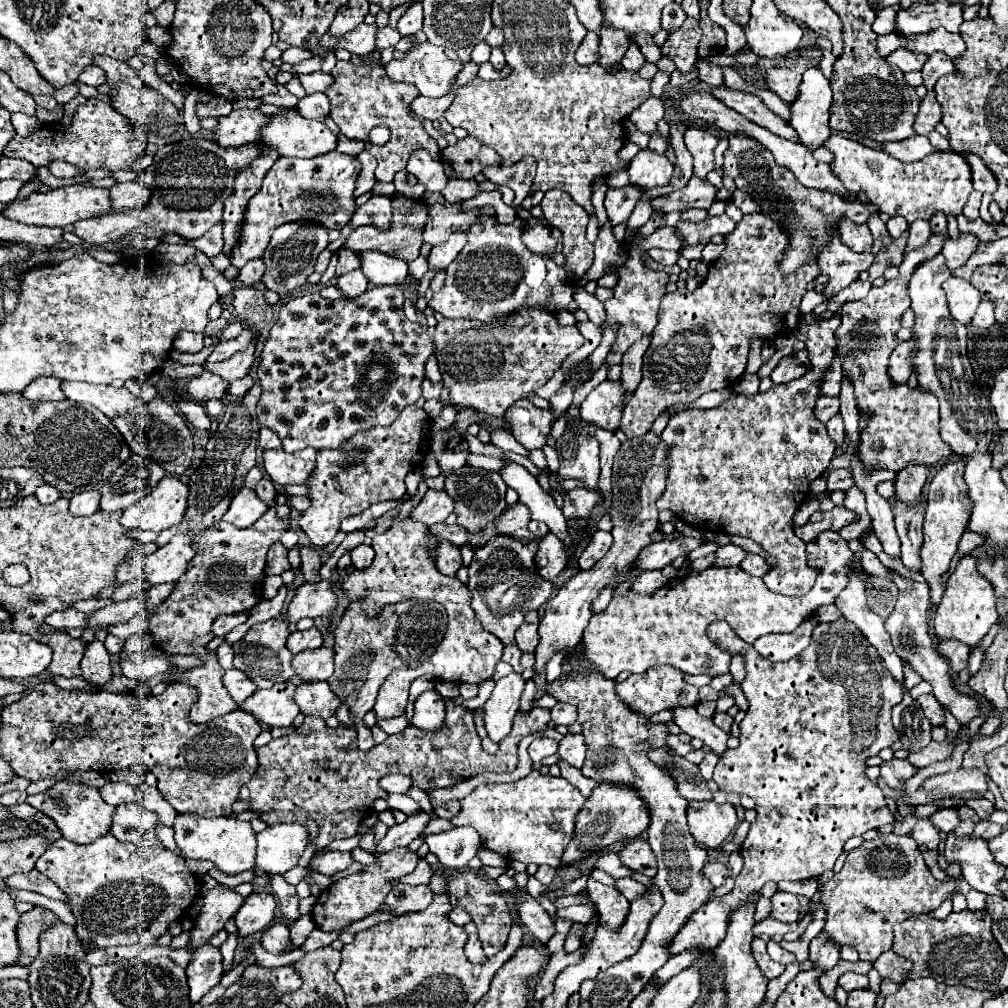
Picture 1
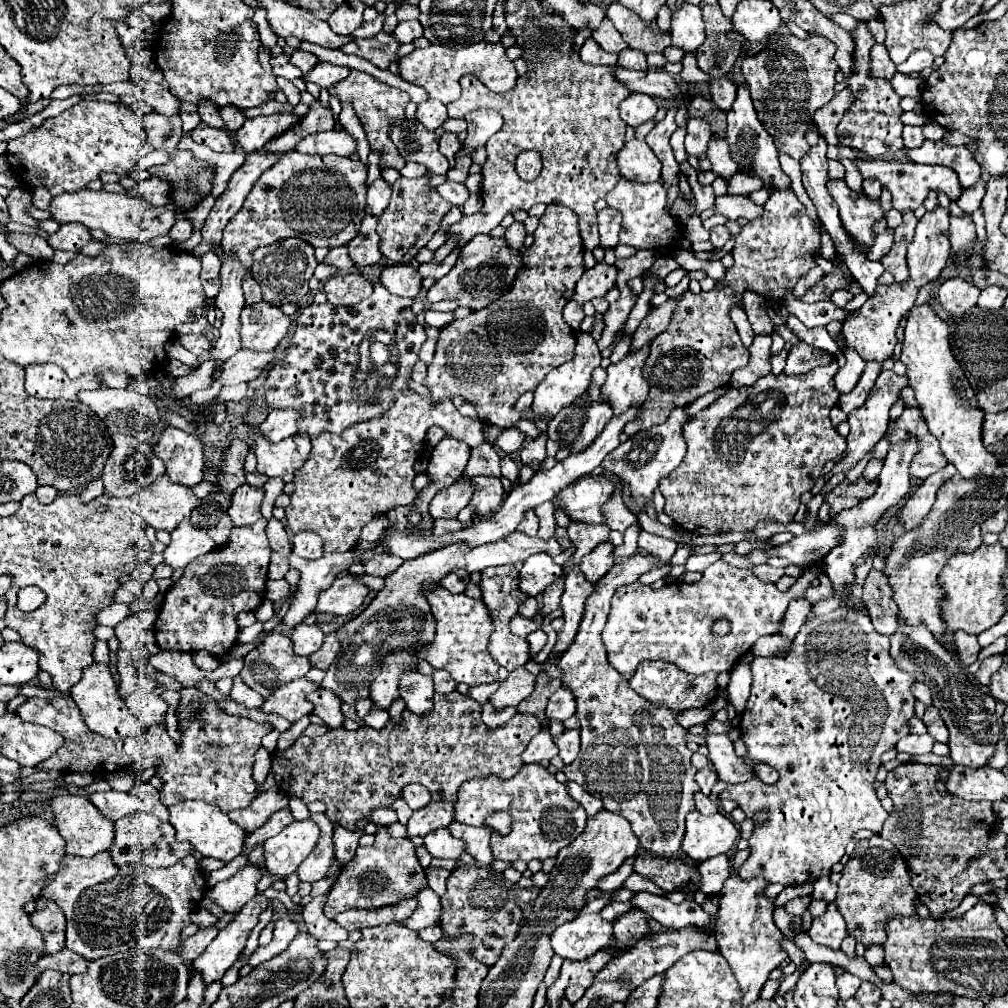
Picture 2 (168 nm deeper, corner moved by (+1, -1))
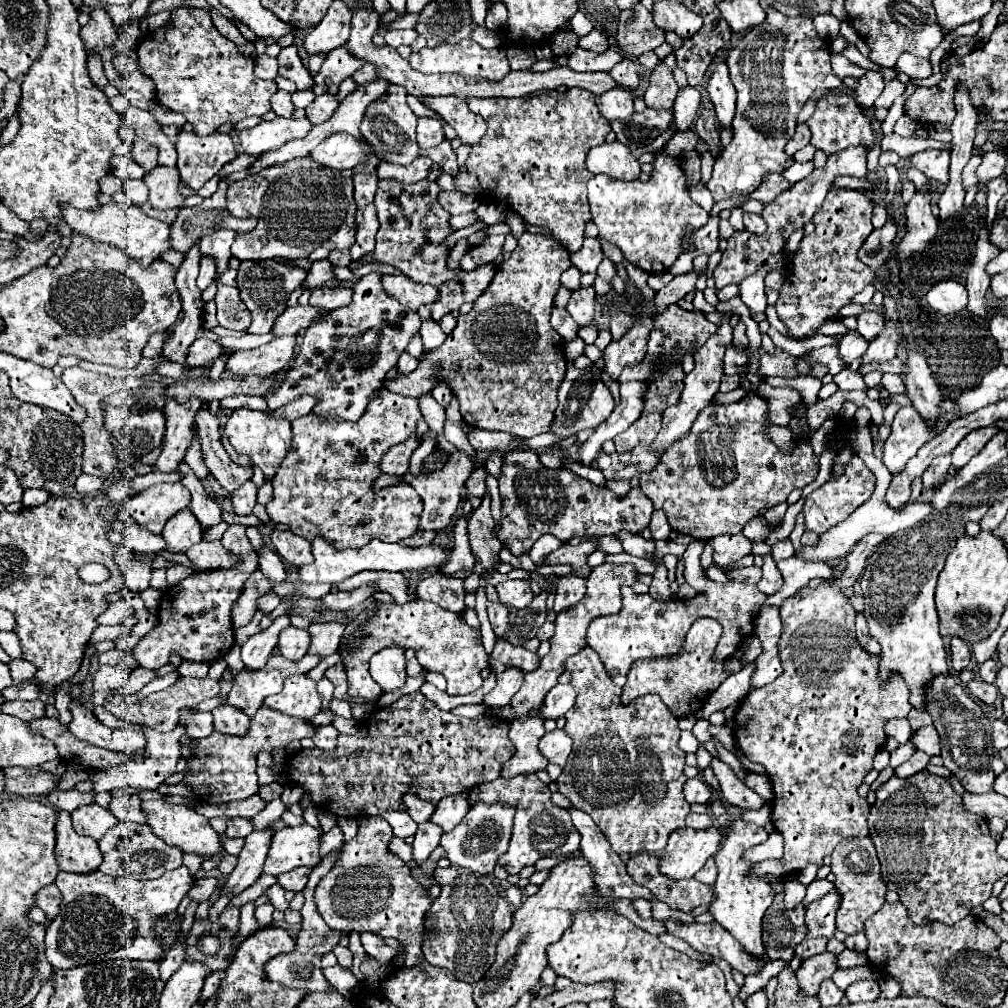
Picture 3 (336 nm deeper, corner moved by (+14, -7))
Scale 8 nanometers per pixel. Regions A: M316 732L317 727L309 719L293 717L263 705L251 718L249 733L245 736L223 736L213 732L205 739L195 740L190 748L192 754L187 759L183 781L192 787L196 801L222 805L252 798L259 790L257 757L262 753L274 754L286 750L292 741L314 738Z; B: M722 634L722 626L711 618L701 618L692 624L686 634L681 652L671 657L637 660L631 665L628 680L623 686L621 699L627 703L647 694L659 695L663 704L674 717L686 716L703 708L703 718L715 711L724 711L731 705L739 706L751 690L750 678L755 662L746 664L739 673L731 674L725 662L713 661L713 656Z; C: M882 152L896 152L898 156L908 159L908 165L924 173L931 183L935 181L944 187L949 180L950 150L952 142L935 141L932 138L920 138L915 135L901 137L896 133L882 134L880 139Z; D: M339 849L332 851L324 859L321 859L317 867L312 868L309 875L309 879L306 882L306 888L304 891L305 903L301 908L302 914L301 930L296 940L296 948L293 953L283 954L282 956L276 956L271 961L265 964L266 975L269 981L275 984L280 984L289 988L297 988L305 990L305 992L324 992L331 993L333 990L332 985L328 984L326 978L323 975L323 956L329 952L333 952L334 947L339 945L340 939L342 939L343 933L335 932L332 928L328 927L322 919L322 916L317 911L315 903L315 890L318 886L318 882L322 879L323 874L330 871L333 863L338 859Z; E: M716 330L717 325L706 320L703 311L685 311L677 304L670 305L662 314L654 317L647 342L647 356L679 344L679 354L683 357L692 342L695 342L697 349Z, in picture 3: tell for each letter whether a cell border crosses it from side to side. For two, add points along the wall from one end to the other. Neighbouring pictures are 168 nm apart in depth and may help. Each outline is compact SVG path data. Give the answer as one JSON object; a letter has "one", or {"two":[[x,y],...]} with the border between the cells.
{"A":"one","B":{"two":[[730,673],[711,693],[704,702],[703,707]]},"C":{"two":[[949,152],[944,149],[931,147],[914,153],[908,159]]},"D":"one","E":"one"}

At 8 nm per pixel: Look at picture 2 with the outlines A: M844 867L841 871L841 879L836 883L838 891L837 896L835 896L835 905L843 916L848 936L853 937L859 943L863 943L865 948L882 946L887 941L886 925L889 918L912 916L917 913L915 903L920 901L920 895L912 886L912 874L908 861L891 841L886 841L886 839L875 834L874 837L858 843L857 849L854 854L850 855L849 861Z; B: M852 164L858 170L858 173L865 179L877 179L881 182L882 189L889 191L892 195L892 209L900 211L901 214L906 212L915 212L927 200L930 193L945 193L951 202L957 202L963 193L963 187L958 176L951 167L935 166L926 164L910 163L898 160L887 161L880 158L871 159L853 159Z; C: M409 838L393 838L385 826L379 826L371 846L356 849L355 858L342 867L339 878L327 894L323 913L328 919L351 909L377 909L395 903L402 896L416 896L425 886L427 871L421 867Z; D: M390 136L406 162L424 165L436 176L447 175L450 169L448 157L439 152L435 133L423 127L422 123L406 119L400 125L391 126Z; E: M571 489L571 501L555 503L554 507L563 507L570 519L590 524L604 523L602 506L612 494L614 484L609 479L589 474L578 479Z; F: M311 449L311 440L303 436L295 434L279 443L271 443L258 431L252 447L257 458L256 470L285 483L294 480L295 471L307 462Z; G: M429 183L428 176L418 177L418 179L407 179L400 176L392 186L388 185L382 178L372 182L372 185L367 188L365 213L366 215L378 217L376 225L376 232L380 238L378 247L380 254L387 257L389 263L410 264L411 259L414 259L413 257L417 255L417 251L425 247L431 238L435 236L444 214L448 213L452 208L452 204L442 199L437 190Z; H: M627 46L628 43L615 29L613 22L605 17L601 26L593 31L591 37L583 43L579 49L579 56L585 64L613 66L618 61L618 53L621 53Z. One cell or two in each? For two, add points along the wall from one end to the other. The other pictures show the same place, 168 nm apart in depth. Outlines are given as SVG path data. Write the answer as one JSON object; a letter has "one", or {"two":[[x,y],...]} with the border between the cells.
{"A":"one","B":"one","C":"one","D":"one","E":"one","F":"one","G":{"two":[[392,186],[386,209],[378,217]]},"H":{"two":[[591,36],[607,52],[617,54]]}}

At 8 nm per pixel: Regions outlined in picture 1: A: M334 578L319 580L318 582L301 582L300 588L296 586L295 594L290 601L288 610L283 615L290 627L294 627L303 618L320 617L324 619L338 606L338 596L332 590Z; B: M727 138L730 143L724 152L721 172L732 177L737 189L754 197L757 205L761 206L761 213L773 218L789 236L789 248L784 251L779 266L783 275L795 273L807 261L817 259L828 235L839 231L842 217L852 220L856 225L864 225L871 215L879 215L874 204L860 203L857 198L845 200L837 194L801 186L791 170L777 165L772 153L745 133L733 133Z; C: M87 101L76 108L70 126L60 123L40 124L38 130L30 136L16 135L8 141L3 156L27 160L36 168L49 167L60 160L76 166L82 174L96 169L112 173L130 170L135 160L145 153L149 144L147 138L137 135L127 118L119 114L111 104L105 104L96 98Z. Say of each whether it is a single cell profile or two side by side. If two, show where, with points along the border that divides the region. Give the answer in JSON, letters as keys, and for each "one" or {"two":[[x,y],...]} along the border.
{"A":"one","B":"one","C":"one"}

